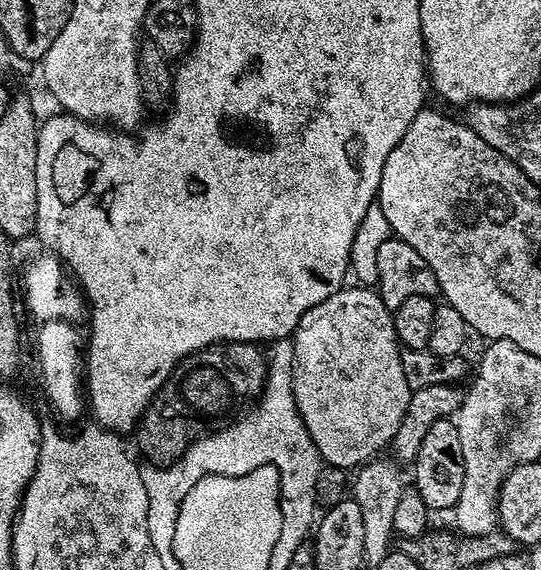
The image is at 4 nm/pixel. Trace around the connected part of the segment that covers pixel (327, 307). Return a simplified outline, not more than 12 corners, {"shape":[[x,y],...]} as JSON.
{"shape":[[346,286],[292,335],[321,459],[387,449],[412,397],[391,309]]}

